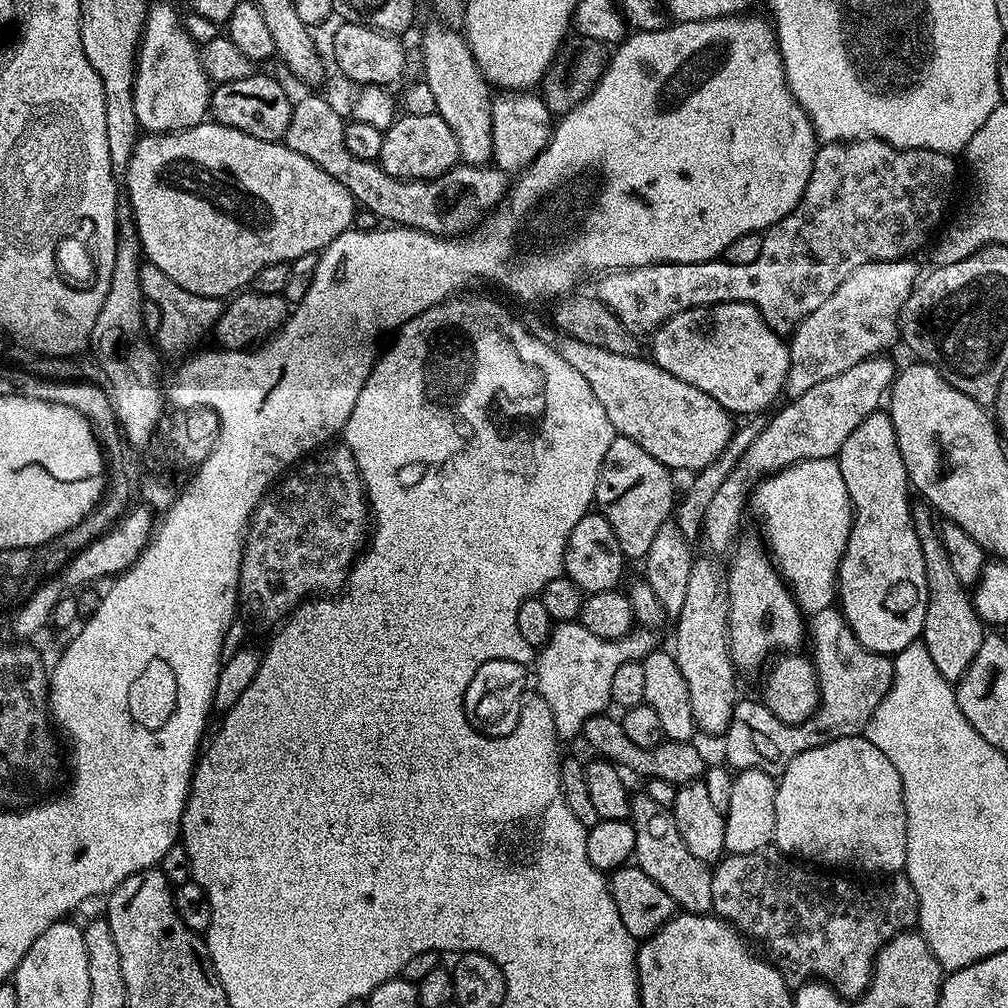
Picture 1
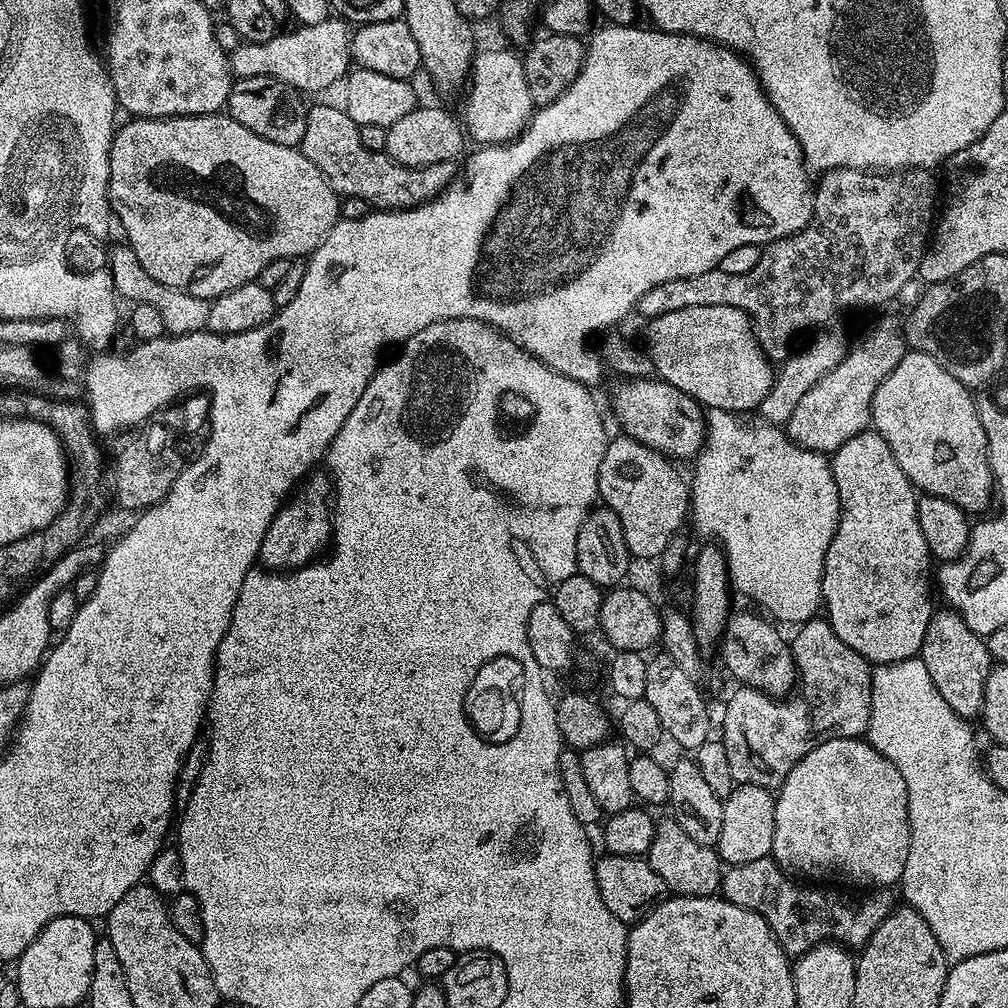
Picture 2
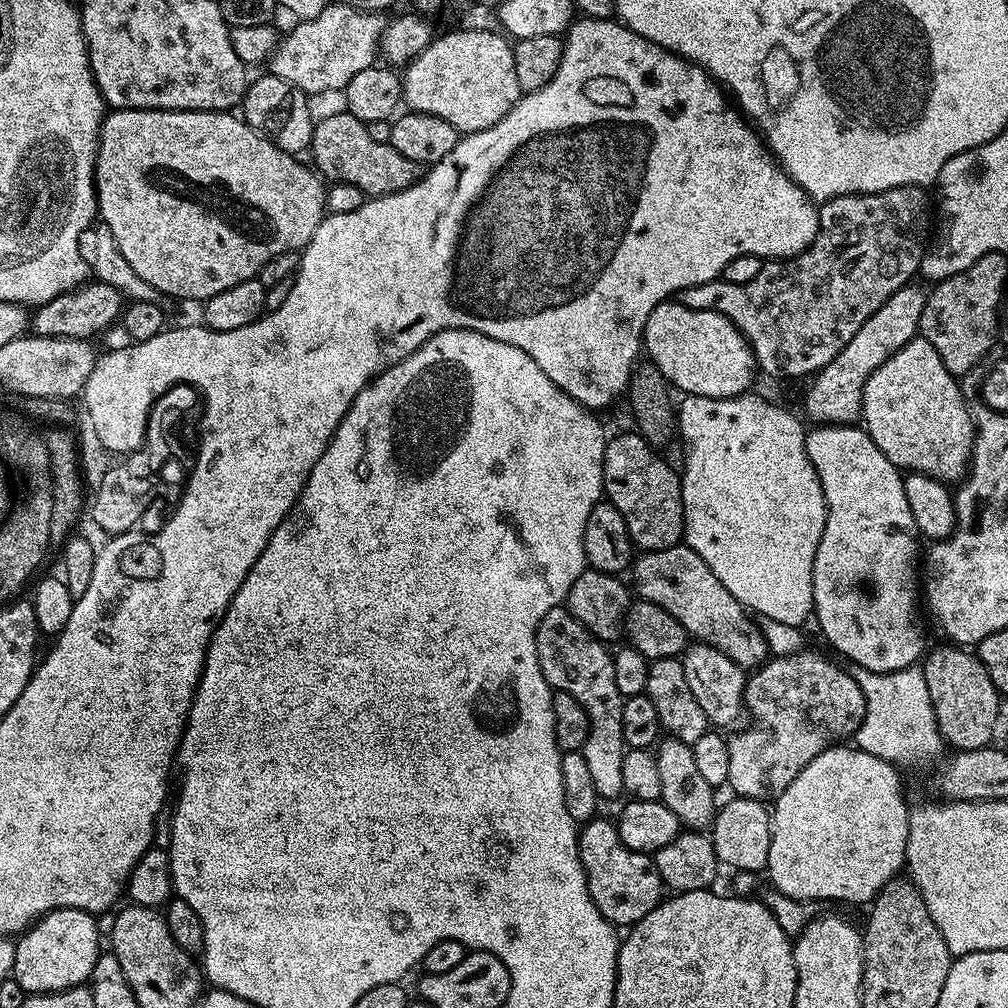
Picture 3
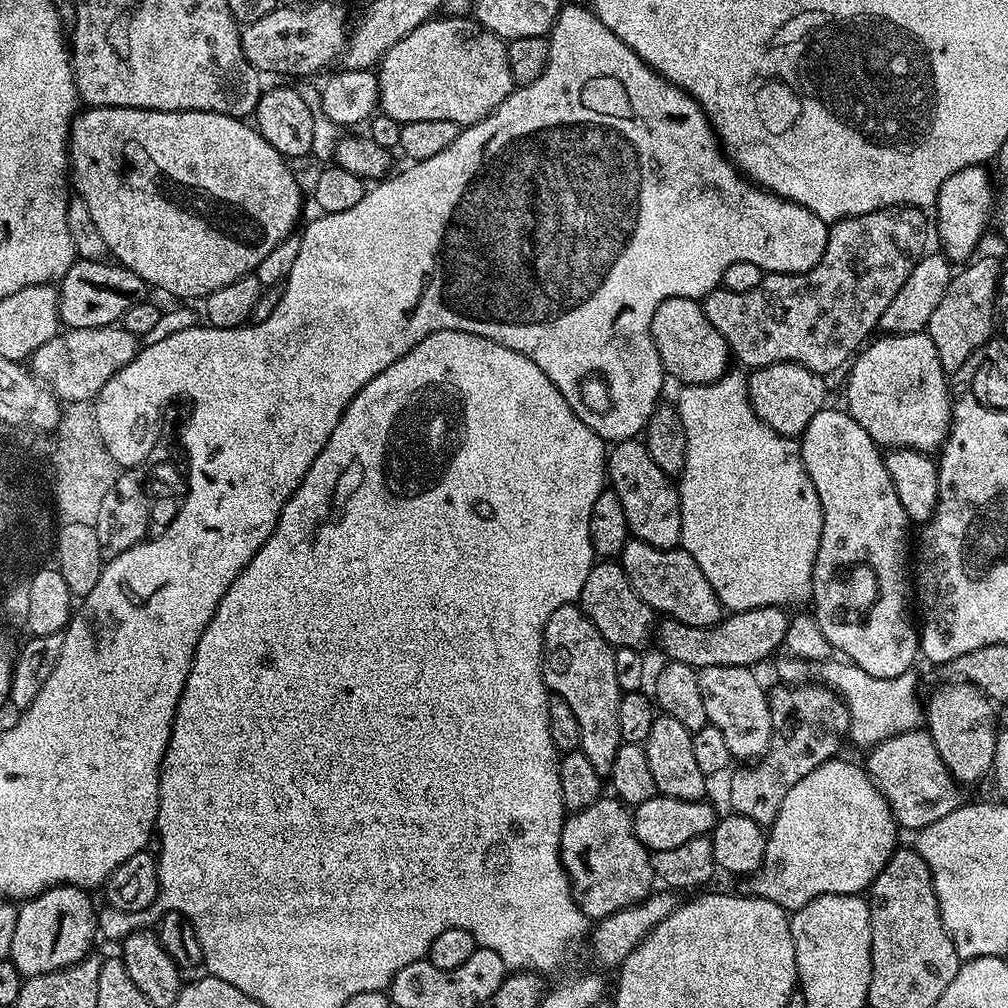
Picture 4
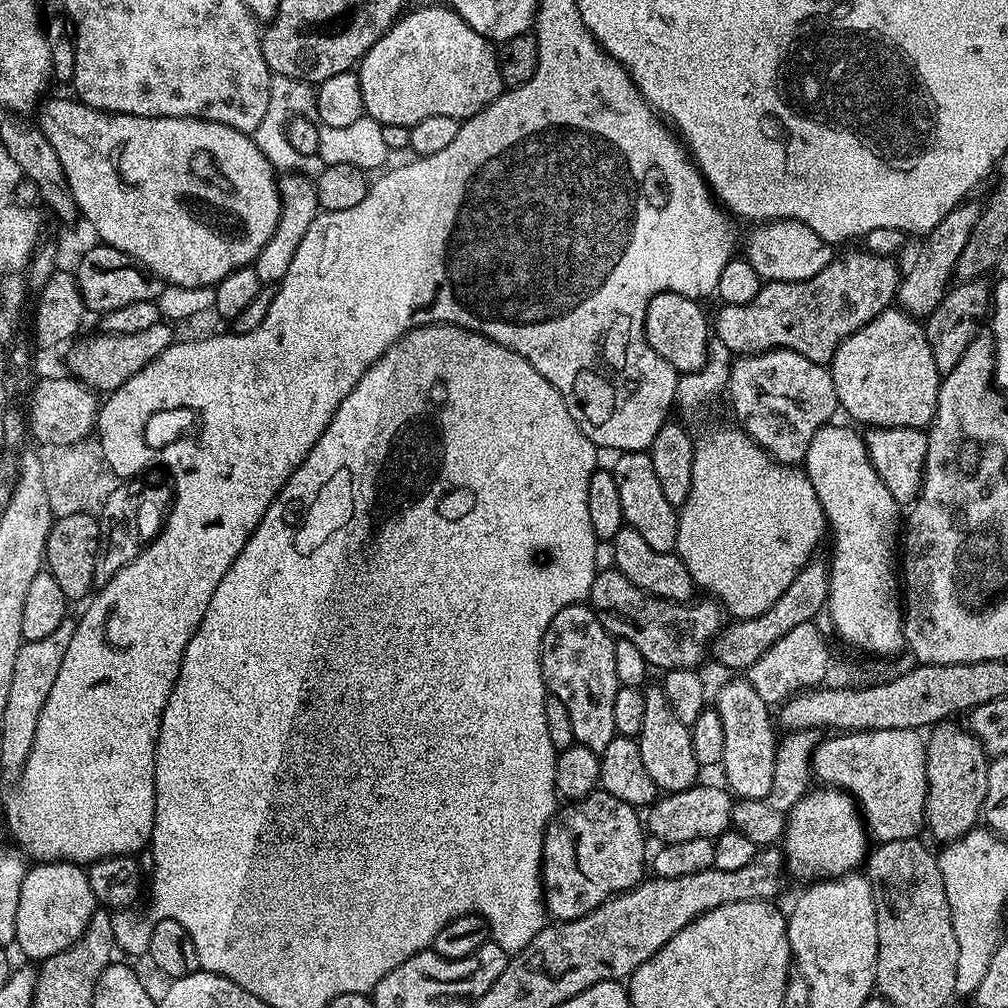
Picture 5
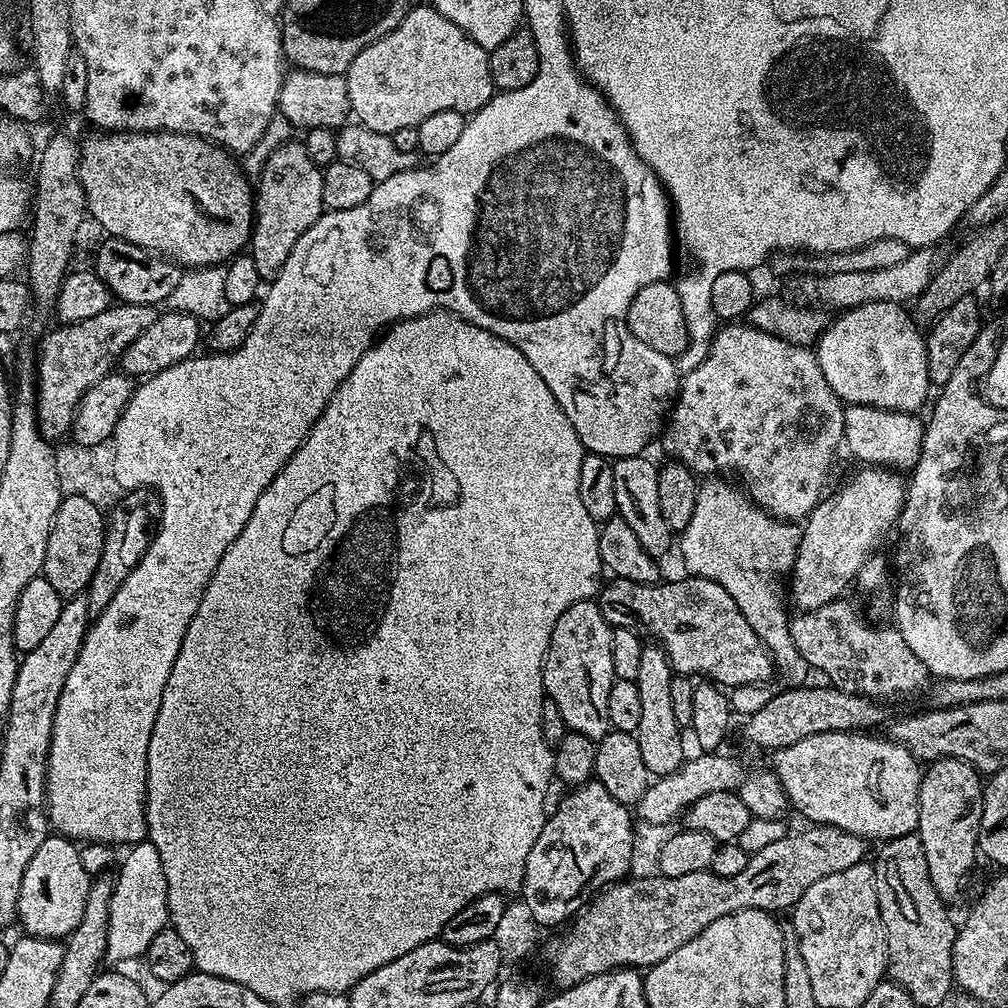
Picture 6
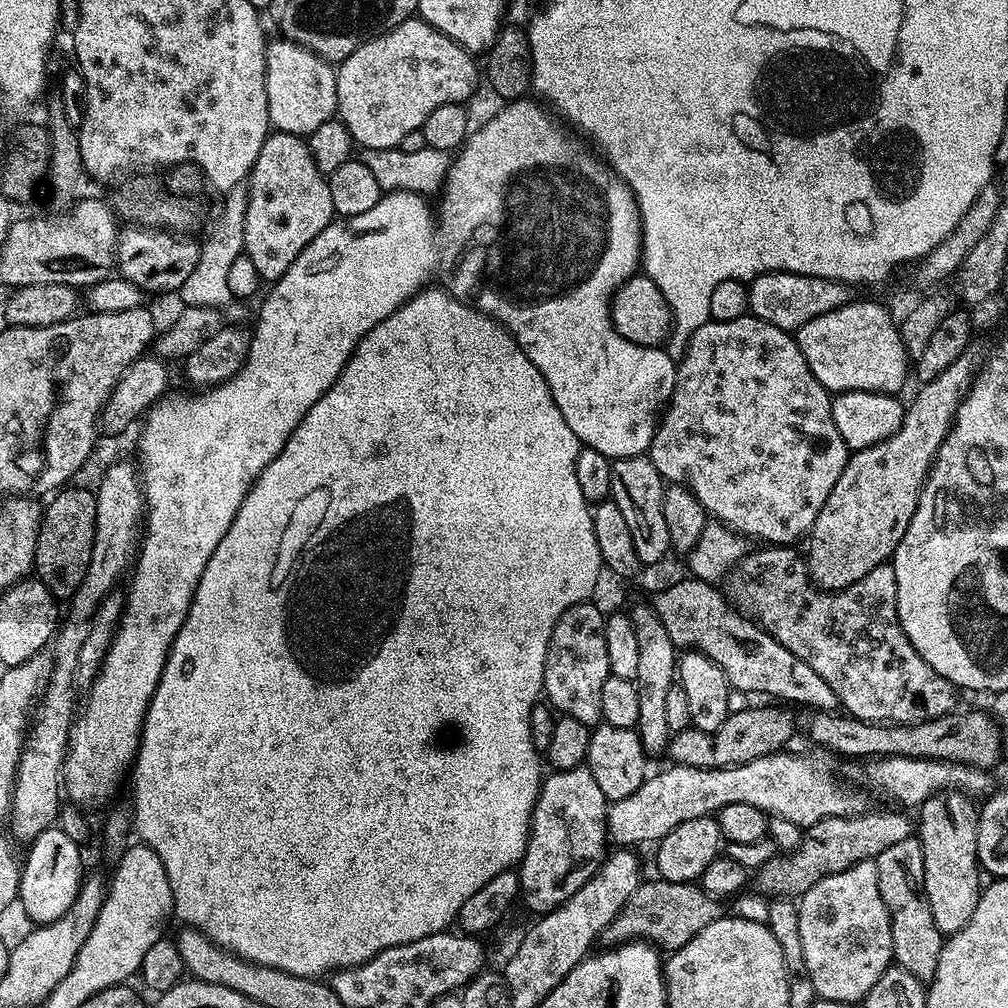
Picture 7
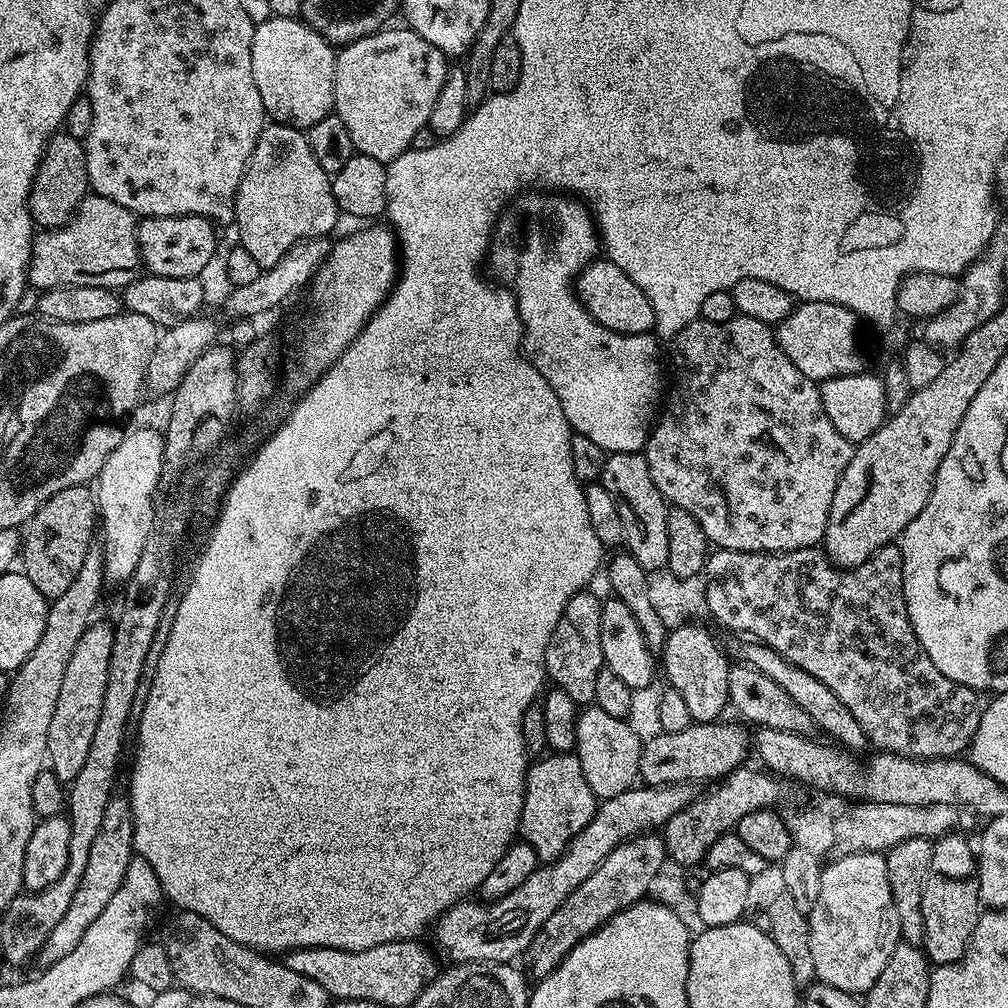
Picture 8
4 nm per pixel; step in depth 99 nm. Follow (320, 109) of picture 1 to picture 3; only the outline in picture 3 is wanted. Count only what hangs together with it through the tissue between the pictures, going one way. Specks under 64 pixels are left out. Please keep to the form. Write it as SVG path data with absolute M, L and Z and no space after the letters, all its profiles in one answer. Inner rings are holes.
M347 110L332 112L315 121L310 155L315 171L325 181L358 186L358 190L362 190L368 198L389 196L398 190L406 190L422 175L422 165L406 158L406 154L398 154L392 144L374 142L366 130L365 121Z

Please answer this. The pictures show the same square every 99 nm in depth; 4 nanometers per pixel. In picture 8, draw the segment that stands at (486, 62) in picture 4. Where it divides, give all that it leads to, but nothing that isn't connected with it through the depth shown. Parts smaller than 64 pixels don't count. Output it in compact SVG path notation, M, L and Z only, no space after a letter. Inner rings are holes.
M407 26L392 27L385 27L373 36L364 36L352 44L343 45L336 53L334 74L334 112L342 118L342 122L346 122L353 149L361 156L380 160L385 165L407 152L414 142L414 134L428 127L430 110L434 110L438 90L442 90L450 71L449 57L442 50L430 46L426 38Z

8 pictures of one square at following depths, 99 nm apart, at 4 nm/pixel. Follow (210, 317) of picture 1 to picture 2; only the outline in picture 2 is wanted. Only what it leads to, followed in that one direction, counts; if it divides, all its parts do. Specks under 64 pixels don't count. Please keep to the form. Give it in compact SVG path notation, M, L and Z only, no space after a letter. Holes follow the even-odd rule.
M120 242L117 248L115 245L107 257L117 297L124 299L125 296L128 302L138 304L147 302L149 306L154 306L162 313L165 333L181 336L199 332L207 325L209 301L166 286L158 278L150 278L150 274L146 274L146 270L142 267L142 262L138 262L138 254L134 254L134 250L128 247L127 243Z

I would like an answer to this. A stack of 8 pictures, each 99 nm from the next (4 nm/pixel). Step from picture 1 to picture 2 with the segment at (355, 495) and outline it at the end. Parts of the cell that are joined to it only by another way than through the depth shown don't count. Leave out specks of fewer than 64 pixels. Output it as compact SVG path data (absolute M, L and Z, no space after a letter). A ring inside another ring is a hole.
M327 475L315 476L305 479L295 489L291 499L276 511L275 518L270 522L270 530L266 530L266 538L262 538L258 557L259 563L265 569L295 570L305 568L329 547L332 538L333 510L330 501L333 499L334 489Z

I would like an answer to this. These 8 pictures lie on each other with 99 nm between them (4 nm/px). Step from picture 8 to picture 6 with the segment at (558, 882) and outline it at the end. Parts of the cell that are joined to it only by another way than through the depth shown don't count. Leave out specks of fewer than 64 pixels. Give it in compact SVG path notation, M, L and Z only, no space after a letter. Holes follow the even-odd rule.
M823 732L810 734L810 738L802 738L802 742L794 742L794 746L775 749L772 760L774 775L784 788L789 805L797 808L813 825L829 824L835 828L846 830L850 834L860 836L865 842L883 842L911 836L918 826L918 794L922 764L913 758L910 750L906 750L898 742L889 740L880 734L858 732ZM696 754L696 757L685 759L678 770L653 779L648 785L646 794L642 794L634 812L648 824L668 824L671 820L679 821L688 807L706 794L719 792L736 792L746 779L746 771L736 760L721 754Z

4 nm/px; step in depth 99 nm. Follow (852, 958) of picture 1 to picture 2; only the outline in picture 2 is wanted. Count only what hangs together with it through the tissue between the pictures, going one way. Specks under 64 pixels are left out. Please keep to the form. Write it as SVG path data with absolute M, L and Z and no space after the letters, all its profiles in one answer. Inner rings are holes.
M767 856L754 862L731 865L723 873L720 892L723 899L746 910L755 910L768 923L782 950L790 958L805 956L815 944L825 942L835 942L852 950L863 949L874 930L878 930L878 926L882 926L884 919L894 911L891 891L888 890L872 890L867 894L851 896L848 893L851 891L836 886L803 888L799 882L785 872L776 860Z

